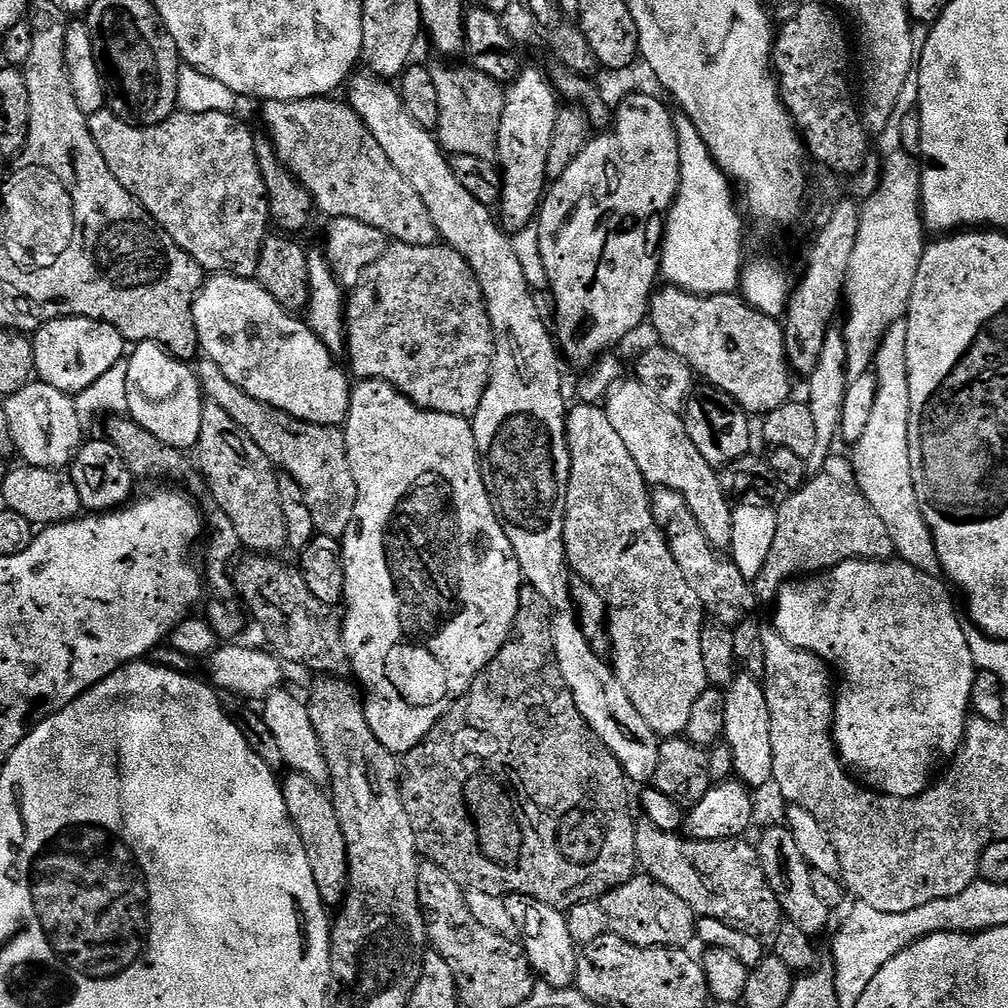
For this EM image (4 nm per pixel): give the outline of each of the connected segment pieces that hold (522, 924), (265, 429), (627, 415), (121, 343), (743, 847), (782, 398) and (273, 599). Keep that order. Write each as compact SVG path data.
M510 895L504 900L506 910L520 928L522 947L533 971L552 988L573 987L577 976L579 951L570 937L567 915L561 909L547 906L528 895Z
M201 359L194 371L205 397L226 410L226 414L230 414L230 418L234 418L234 422L238 422L238 426L254 438L258 450L262 450L262 454L266 454L266 458L270 458L283 475L294 478L294 482L302 486L302 494L306 498L306 506L310 506L317 533L329 536L331 540L343 538L354 518L358 502L358 486L354 482L354 474L350 474L350 458L346 454L343 431L336 426L295 420L274 406L250 398L234 386L222 370L218 370L213 360Z
M623 384L607 397L606 411L614 430L622 434L626 450L630 450L634 462L638 462L638 470L642 470L649 485L669 488L682 496L713 548L731 549L734 508L728 497L722 494L717 469L698 454L698 446L690 442L684 421L677 413L666 410L641 384Z
M68 316L64 320L51 320L48 324L43 324L31 337L34 346L34 366L39 383L54 386L54 390L62 390L69 394L77 394L93 386L94 382L106 374L108 370L119 360L125 359L126 341L114 326L110 326L101 320L91 320L90 318L78 318Z
M640 822L636 826L636 858L650 879L666 886L666 890L674 890L697 917L718 918L718 922L726 922L734 926L734 930L768 938L779 932L785 915L778 898L774 898L774 890L770 890L755 847L746 841L744 838L711 842L689 840Z
M664 286L659 290L653 291L652 299L650 301L650 324L652 320L652 328L656 331L656 336L663 347L668 348L674 354L678 354L678 358L682 358L687 362L697 377L700 376L711 387L718 389L720 392L725 392L734 402L738 402L741 408L749 414L767 414L778 410L782 405L789 403L793 399L792 396L792 379L794 373L788 366L788 359L786 358L786 350L784 349L784 330L781 321L775 316L766 316L758 309L751 308L747 300L740 294L729 294L727 296L695 296L692 292L684 292L681 288L675 286Z
M252 554L247 558L249 560L241 559L235 565L234 588L236 584L237 594L244 599L243 607L250 616L252 611L253 618L260 623L268 639L267 647L289 665L309 663L310 671L320 672L316 674L343 673L340 671L347 669L349 662L341 613L331 604L318 602L318 598L310 594L303 574L295 567L275 564L272 561L275 559L264 554Z

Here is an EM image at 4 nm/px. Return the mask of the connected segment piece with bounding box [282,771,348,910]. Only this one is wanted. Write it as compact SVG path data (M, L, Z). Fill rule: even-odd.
M289 771L287 775L282 780L286 810L298 830L298 838L302 838L302 846L306 846L314 886L318 886L325 908L339 909L348 893L348 847L346 837L342 835L342 825L338 823L338 810L334 810L331 795L321 785L306 778L306 774Z

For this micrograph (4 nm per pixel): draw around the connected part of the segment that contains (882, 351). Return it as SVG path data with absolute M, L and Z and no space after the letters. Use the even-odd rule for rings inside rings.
M907 319L899 320L882 338L876 351L874 375L876 398L874 410L870 410L870 422L862 438L854 441L852 468L856 471L855 487L866 498L866 502L878 514L892 539L895 555L905 564L914 566L919 572L936 574L940 563L932 535L918 510L914 494L914 478L910 478L910 446L908 445L908 411L910 410L910 382L906 366Z

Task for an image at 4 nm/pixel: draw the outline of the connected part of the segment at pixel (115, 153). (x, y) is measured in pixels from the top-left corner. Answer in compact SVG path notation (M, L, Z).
M103 110L88 116L90 134L102 150L102 158L106 158L106 166L114 178L118 178L120 185L131 194L133 198L156 222L156 227L161 228L194 262L198 262L200 267L208 274L223 274L225 276L237 276L243 280L251 280L258 270L258 258L264 245L264 239L270 235L270 217L267 210L268 196L265 194L266 182L262 182L262 174L258 170L258 158L254 154L254 142L256 136L246 125L231 112L226 114L190 114L189 112L177 111L169 120L164 120L160 124L155 124L152 128L141 128L135 124L128 124L125 120L120 120L110 110Z

